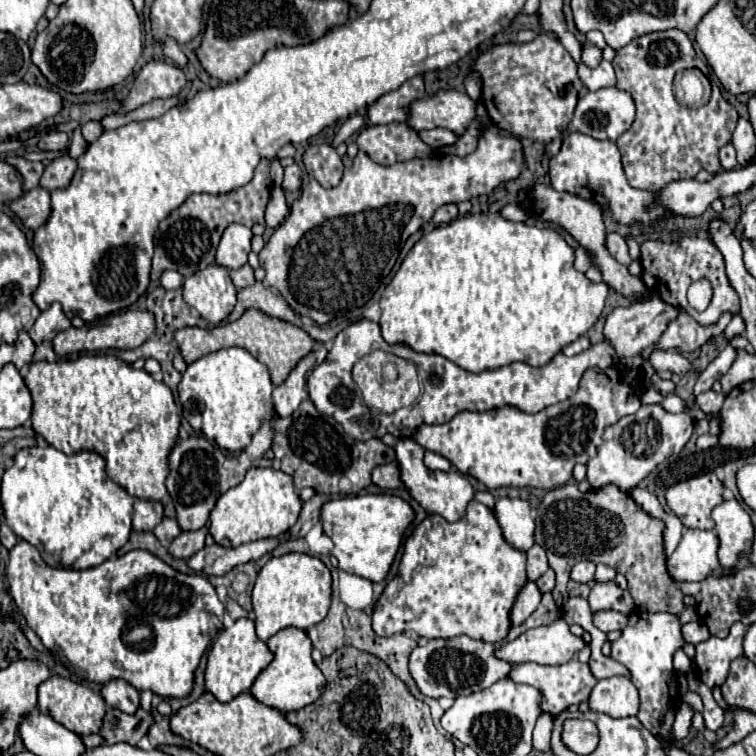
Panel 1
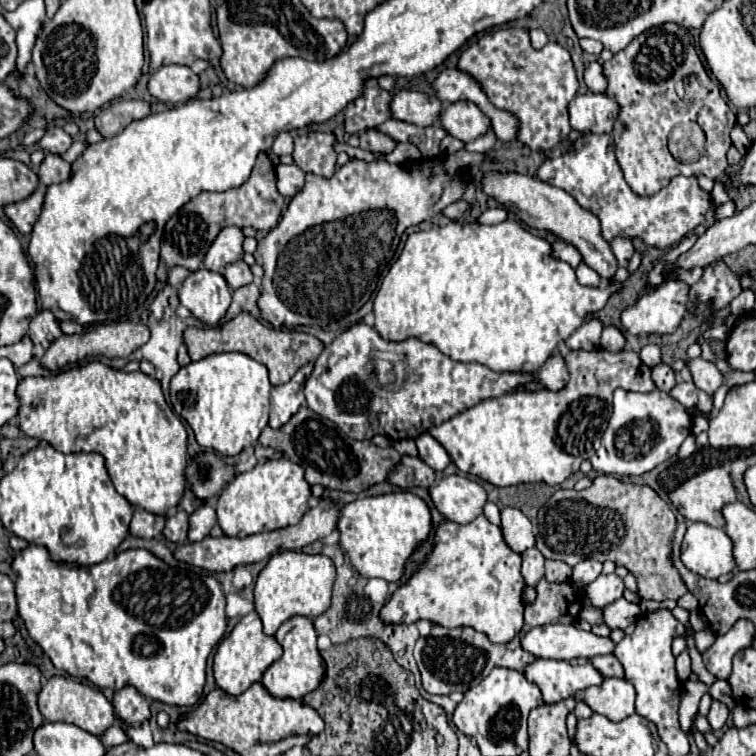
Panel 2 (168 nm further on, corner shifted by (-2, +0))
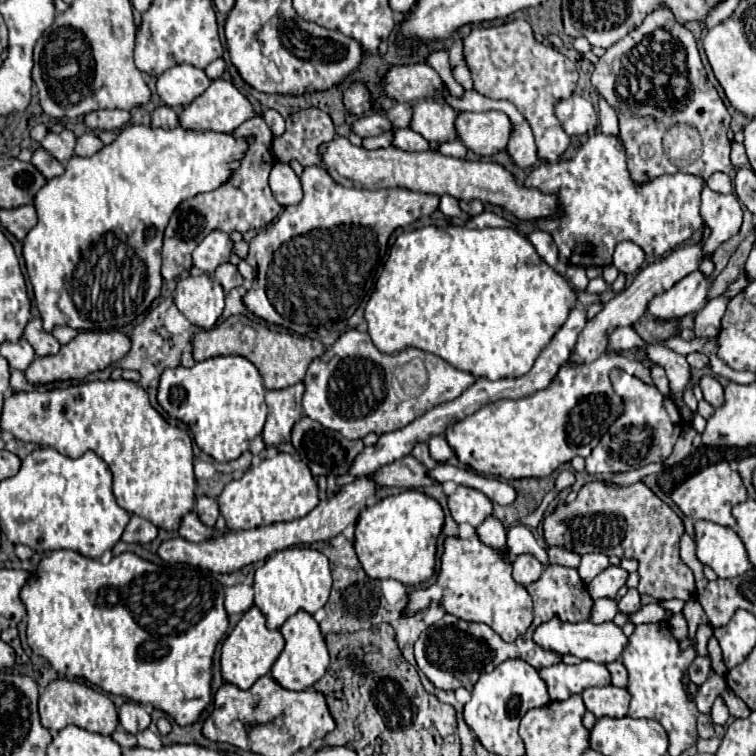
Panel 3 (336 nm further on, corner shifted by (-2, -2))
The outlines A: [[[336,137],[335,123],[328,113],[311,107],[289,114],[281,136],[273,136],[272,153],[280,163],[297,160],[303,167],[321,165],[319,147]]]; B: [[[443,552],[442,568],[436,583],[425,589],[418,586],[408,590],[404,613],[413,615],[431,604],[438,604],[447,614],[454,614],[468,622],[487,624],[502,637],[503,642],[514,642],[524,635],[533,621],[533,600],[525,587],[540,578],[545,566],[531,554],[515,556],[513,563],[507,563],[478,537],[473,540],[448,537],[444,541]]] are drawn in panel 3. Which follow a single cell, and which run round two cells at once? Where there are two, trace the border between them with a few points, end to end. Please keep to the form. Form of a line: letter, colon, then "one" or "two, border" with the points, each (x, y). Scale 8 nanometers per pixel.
A: one
B: two, border (511, 563), (511, 576), (525, 586)

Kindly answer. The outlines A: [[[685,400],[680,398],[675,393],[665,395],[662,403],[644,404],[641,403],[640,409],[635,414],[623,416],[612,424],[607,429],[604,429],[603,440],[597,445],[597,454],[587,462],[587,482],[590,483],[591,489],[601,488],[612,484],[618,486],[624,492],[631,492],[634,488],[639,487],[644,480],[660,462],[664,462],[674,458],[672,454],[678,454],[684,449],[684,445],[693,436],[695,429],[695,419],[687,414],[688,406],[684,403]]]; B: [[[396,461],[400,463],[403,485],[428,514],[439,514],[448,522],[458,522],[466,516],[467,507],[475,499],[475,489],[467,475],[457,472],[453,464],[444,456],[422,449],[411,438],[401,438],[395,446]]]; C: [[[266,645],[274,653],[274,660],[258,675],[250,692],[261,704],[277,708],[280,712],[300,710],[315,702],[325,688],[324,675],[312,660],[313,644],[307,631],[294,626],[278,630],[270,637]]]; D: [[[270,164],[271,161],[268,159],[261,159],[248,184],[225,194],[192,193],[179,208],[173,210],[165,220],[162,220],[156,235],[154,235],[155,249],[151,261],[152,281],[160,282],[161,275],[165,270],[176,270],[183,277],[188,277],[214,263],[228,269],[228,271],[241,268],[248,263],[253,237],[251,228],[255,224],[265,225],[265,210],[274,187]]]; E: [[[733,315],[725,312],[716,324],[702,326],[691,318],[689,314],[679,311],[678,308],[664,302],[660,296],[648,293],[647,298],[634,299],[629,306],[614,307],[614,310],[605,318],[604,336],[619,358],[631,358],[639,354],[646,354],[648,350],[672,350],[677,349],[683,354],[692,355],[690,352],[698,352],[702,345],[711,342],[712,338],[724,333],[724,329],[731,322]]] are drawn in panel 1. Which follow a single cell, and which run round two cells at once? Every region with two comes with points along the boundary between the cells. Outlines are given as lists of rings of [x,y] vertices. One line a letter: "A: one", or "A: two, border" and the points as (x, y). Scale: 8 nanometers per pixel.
A: two, border (661, 403), (667, 411), (686, 413)
B: two, border (424, 449), (422, 461), (427, 467), (445, 471), (453, 468)
C: one
D: two, border (250, 228), (240, 223), (231, 222), (221, 234), (215, 249), (215, 262)
E: two, border (679, 311), (665, 329), (652, 347)

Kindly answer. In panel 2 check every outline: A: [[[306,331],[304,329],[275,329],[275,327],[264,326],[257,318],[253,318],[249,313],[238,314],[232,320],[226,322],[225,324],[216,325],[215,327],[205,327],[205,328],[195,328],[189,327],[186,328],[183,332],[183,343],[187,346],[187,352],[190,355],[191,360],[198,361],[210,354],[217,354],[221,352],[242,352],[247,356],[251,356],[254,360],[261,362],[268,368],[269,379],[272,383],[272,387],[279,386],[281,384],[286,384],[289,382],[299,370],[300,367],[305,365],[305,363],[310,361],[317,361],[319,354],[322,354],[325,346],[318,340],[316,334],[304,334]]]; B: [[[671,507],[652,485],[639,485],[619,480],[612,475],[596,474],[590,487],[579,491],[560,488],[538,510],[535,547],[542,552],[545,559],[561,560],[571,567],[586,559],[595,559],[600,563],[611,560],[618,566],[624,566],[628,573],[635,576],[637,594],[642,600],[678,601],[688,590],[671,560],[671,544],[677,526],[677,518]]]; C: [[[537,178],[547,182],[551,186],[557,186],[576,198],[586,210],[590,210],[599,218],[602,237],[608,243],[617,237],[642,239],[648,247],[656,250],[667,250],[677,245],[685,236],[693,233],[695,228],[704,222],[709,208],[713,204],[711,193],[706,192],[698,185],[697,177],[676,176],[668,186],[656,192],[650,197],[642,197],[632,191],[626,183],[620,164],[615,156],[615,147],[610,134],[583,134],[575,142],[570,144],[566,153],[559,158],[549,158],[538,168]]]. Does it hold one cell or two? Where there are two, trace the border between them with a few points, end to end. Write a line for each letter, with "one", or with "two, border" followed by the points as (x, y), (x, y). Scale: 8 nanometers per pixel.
A: one
B: one
C: one

